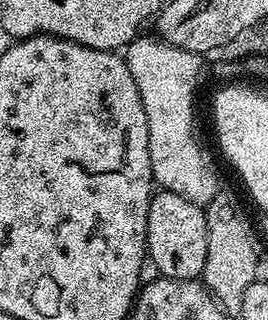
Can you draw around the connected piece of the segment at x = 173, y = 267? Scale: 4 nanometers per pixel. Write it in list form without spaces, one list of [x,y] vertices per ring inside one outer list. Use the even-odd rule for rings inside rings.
[[[155,191],[148,206],[146,250],[149,263],[159,277],[168,280],[198,280],[204,270],[204,258],[208,258],[208,226],[203,205],[188,202],[180,194]]]

